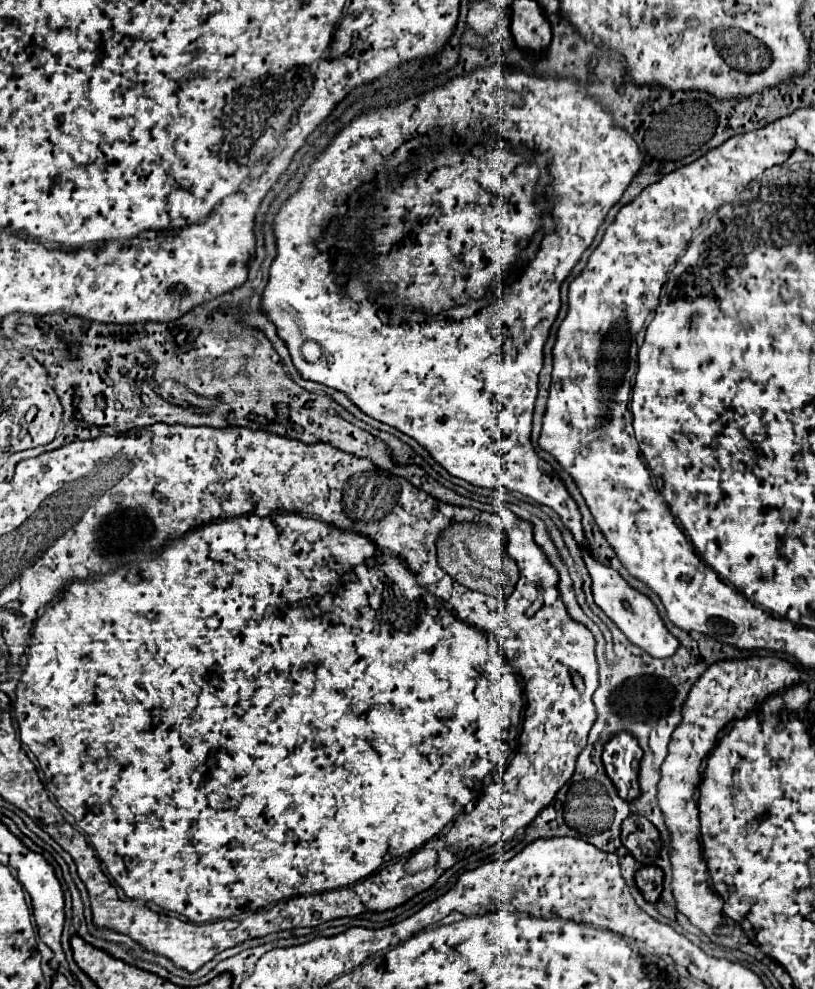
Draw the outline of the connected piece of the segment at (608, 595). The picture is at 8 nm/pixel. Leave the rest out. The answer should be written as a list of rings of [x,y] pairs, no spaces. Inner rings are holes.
[[[587,542],[581,544],[581,550],[583,550],[583,560],[585,560],[585,566],[589,570],[589,576],[593,576],[593,588],[591,590],[593,590],[595,604],[617,624],[617,628],[635,646],[645,650],[649,656],[653,656],[653,658],[669,658],[669,656],[673,656],[677,652],[677,648],[679,648],[679,640],[665,628],[663,620],[657,614],[655,604],[645,594],[641,594],[635,588],[631,588],[619,576],[619,572],[615,572],[609,566],[603,566],[601,562],[597,562],[593,558],[593,554],[587,552]],[[603,576],[609,576],[609,578],[603,578]]]

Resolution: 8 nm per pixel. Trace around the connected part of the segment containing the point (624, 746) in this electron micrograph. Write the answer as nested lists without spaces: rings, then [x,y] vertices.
[[[621,732],[613,736],[603,750],[603,766],[607,770],[607,776],[615,784],[619,796],[627,802],[633,802],[639,794],[639,762],[641,762],[643,750],[639,748],[637,740]]]

